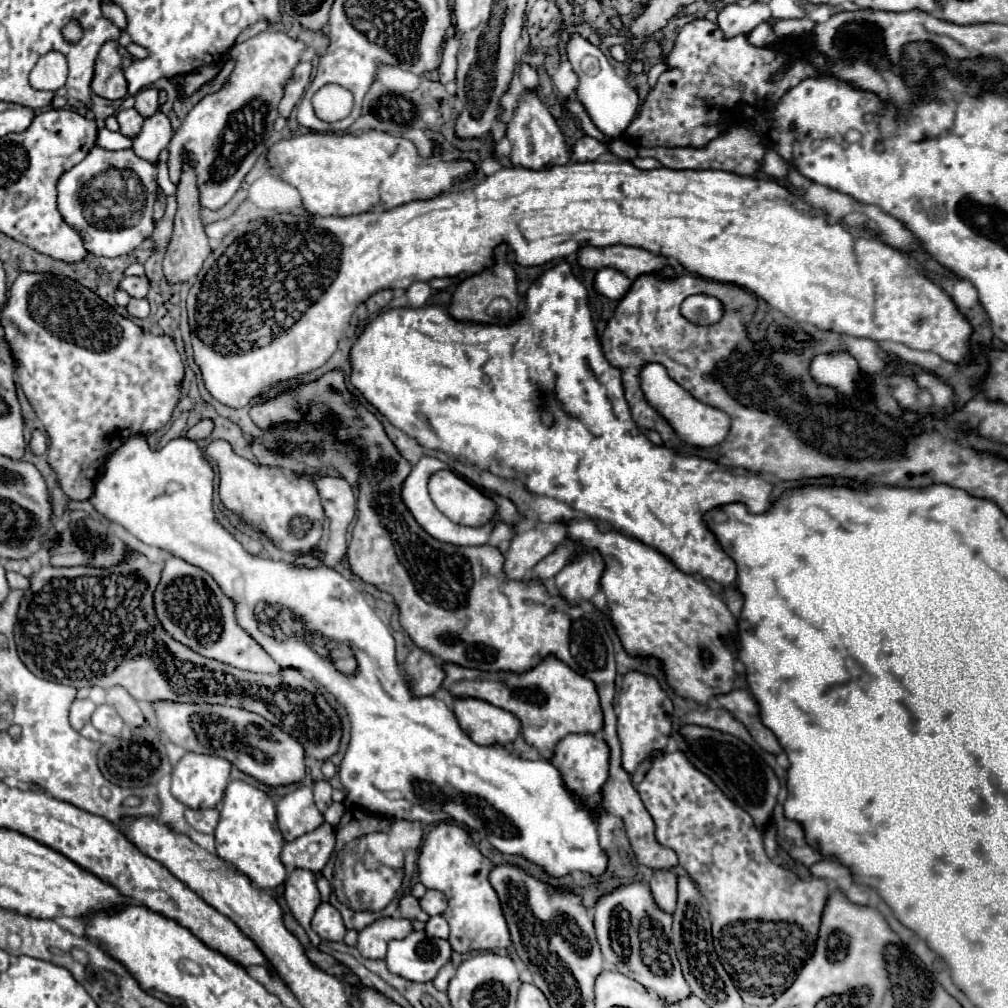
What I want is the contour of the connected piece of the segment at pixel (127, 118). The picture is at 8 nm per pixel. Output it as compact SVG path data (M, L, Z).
M132 107L132 109L124 109L116 115L118 123L120 123L120 133L122 135L128 135L128 137L136 137L142 129L142 123L144 123L144 117Z

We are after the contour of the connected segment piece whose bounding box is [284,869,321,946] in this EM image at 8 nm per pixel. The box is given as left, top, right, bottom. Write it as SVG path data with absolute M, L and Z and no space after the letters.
M296 869L284 885L284 899L292 911L292 915L298 919L298 923L306 929L313 946L318 946L321 939L312 930L310 919L320 905L320 893L316 889L316 881L312 871Z

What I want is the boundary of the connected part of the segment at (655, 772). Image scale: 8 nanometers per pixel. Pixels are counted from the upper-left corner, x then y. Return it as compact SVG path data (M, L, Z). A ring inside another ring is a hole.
M684 751L656 755L644 781L636 785L636 791L656 823L656 839L676 851L680 865L706 897L714 949L726 973L734 979L742 1001L746 1005L768 1007L794 983L798 971L812 957L820 915L830 893L828 883L816 877L800 879L796 873L772 863L764 851L762 833L756 829L752 817L728 799L708 775L698 771Z

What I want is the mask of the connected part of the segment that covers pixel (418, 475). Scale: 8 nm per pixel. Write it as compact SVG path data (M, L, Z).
M422 457L422 459L412 467L412 471L410 471L410 475L406 477L406 481L402 483L402 491L400 491L402 503L408 507L408 511L410 511L412 517L416 519L416 523L418 523L428 535L432 535L432 537L438 539L438 541L452 543L452 545L484 545L484 543L488 543L488 537L490 537L490 531L492 531L492 525L494 525L492 521L486 523L486 525L482 525L482 527L464 527L464 525L452 523L448 517L444 517L444 515L434 507L434 503L432 503L432 499L430 499L430 495L428 495L426 485L428 485L428 479L430 479L432 473L446 469L446 467L448 467L448 465L446 465L444 461L440 461L440 459L436 459L436 457Z

